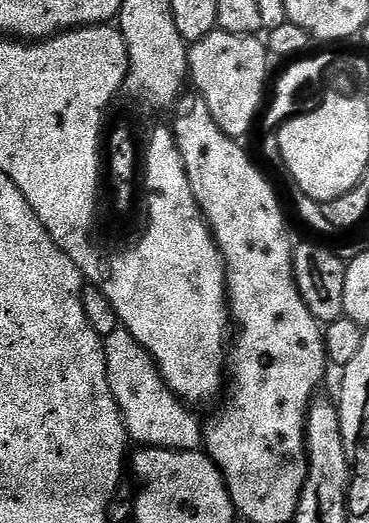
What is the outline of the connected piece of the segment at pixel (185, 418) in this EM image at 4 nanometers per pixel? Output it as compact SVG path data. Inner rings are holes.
M125 328L103 338L107 356L107 378L113 399L123 416L127 436L136 446L153 449L199 449L203 444L203 425L192 410L165 383L147 349Z

